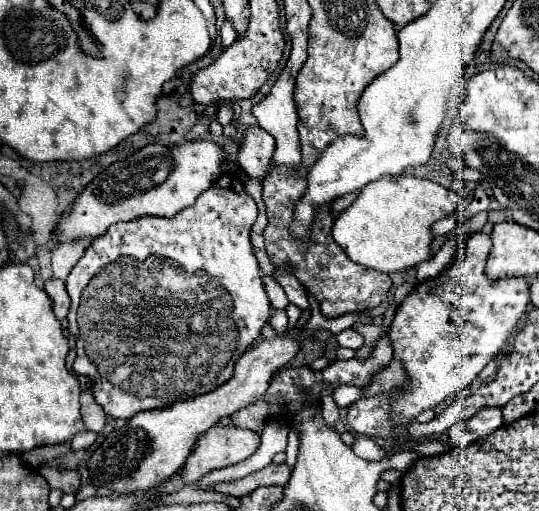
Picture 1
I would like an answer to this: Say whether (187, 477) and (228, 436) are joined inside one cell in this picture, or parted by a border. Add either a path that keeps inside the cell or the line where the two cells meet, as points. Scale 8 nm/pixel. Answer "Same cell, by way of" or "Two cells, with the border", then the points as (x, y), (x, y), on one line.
Same cell, by way of (195, 464), (222, 440)

